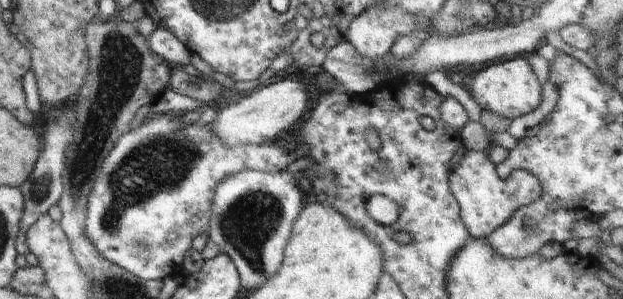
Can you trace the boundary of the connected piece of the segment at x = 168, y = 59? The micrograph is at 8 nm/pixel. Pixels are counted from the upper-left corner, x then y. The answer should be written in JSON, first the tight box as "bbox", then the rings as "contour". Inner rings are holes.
{"bbox":[147,27,190,69],"contour":[[[156,27],[147,41],[154,55],[167,64],[177,65],[182,69],[185,64],[190,63],[188,49],[168,29]]]}

